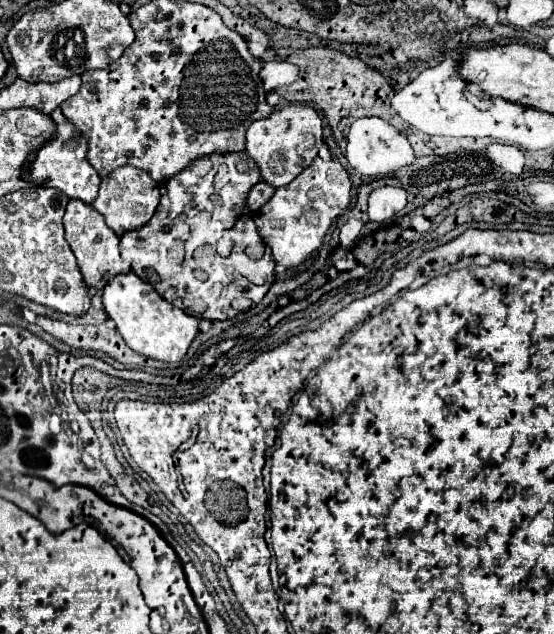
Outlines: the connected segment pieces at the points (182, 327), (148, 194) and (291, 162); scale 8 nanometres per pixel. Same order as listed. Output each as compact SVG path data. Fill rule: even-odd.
M133 272L119 274L117 278L113 278L113 282L109 282L109 286L105 286L103 306L107 316L115 320L117 330L127 346L153 360L171 364L181 362L191 342L199 334L199 320L195 316L189 316L181 308L169 304L153 290L153 286L143 282Z
M133 166L117 168L113 174L103 178L101 188L99 188L99 196L93 202L93 208L105 218L105 224L117 236L123 236L129 230L139 230L141 226L145 226L153 218L157 206L159 206L157 182L145 170L137 170Z
M289 104L273 112L269 118L257 120L247 128L245 152L257 164L261 180L273 188L279 188L297 178L301 170L313 162L321 144L323 144L323 122L317 110L313 108L311 112L307 106Z

